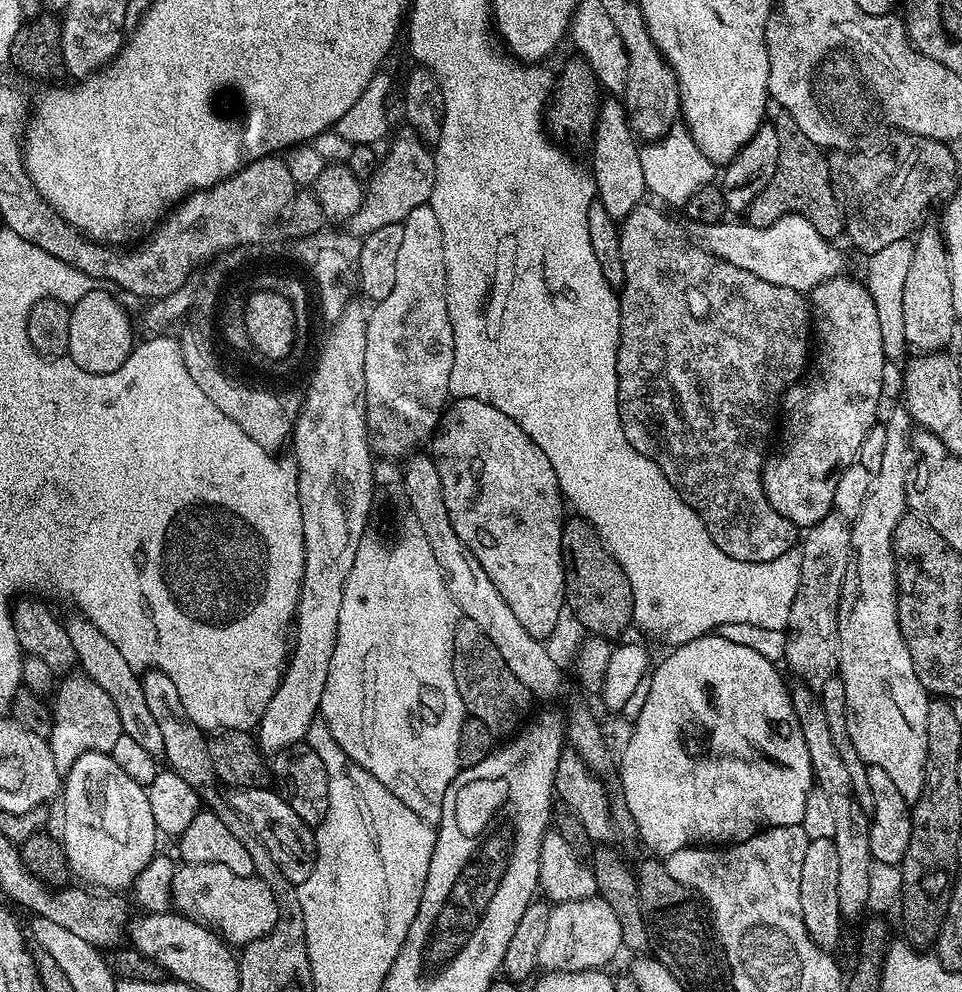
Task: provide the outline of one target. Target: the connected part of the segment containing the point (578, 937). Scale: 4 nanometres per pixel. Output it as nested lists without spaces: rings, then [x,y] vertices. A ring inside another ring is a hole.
[[[599,898],[566,900],[552,908],[550,922],[546,926],[546,938],[542,938],[542,950],[538,950],[541,969],[550,972],[591,972],[603,969],[622,948],[622,926],[607,902]]]

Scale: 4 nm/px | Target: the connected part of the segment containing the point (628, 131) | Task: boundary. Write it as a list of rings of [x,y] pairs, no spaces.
[[[608,98],[601,103],[599,114],[596,116],[591,148],[590,171],[596,184],[598,202],[606,207],[606,212],[612,218],[623,220],[630,210],[643,203],[647,186],[642,170],[640,148],[635,133],[628,124],[627,112],[619,99]]]

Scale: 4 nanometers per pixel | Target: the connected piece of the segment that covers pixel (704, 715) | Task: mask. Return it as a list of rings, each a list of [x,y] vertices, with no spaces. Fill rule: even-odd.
[[[720,634],[699,636],[696,640],[675,645],[669,651],[672,653],[657,668],[655,665],[651,669],[648,692],[639,701],[640,713],[636,716],[636,725],[633,726],[632,733],[624,744],[624,753],[621,756],[619,753],[618,756],[620,788],[624,791],[622,799],[636,824],[636,836],[652,851],[649,853],[660,858],[666,858],[678,850],[693,846],[727,846],[735,844],[738,840],[747,840],[750,834],[765,828],[799,824],[802,810],[806,810],[806,794],[810,794],[814,786],[810,750],[806,750],[806,738],[802,738],[802,726],[794,714],[789,685],[784,685],[779,670],[758,649],[716,635]]]

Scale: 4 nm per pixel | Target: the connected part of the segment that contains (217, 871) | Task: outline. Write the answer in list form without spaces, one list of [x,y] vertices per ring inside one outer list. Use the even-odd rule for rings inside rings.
[[[202,862],[201,864],[181,863],[174,874],[172,898],[175,911],[207,925],[232,946],[243,946],[270,934],[274,922],[278,922],[280,917],[274,890],[270,890],[270,886],[266,886],[266,882],[262,882],[259,876],[255,874],[250,876],[234,874],[234,870],[229,870],[228,867],[218,866],[210,862]]]

